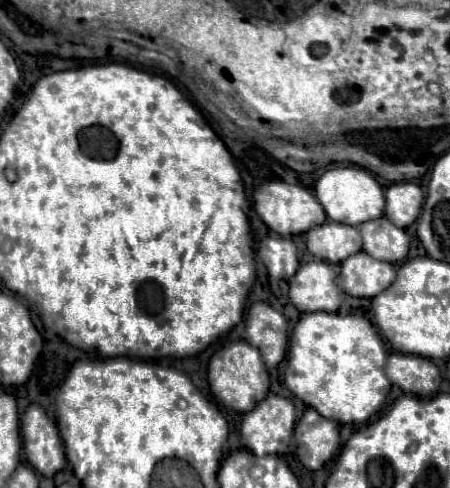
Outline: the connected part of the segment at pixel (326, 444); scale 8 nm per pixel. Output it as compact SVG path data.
M307 408L295 426L297 456L309 470L319 470L339 448L339 424Z

